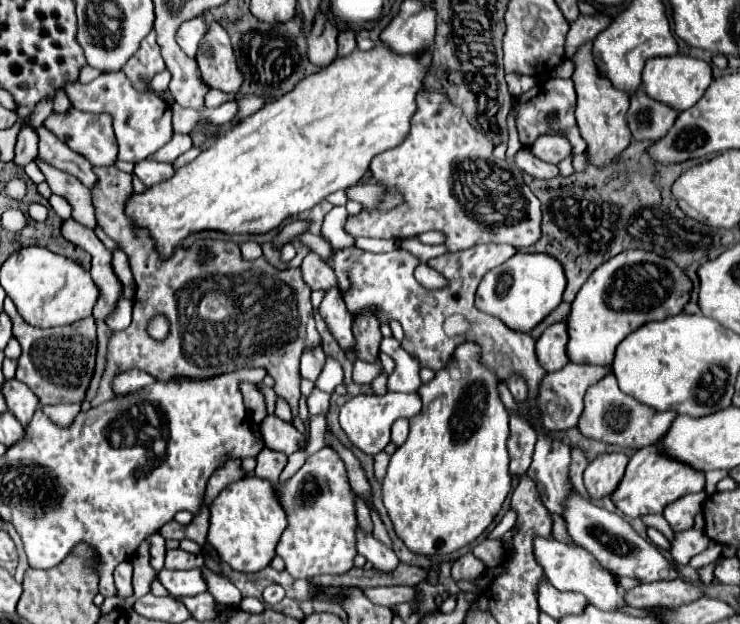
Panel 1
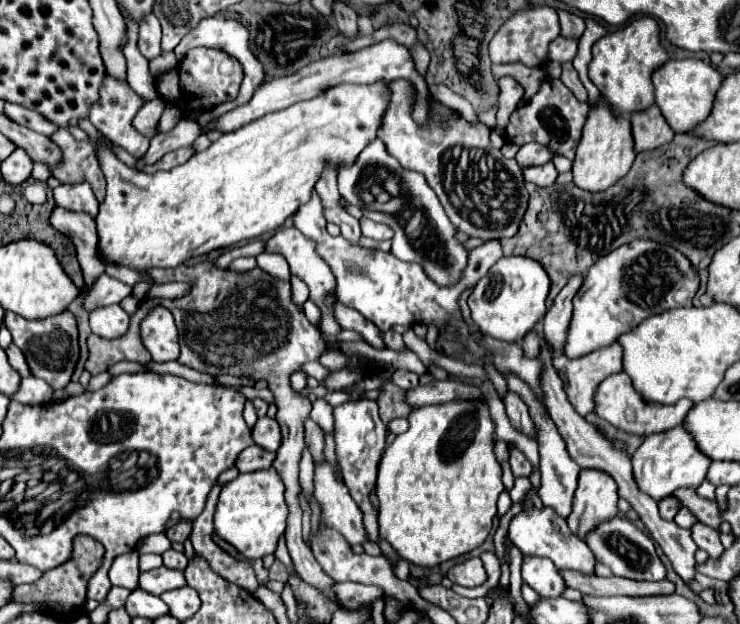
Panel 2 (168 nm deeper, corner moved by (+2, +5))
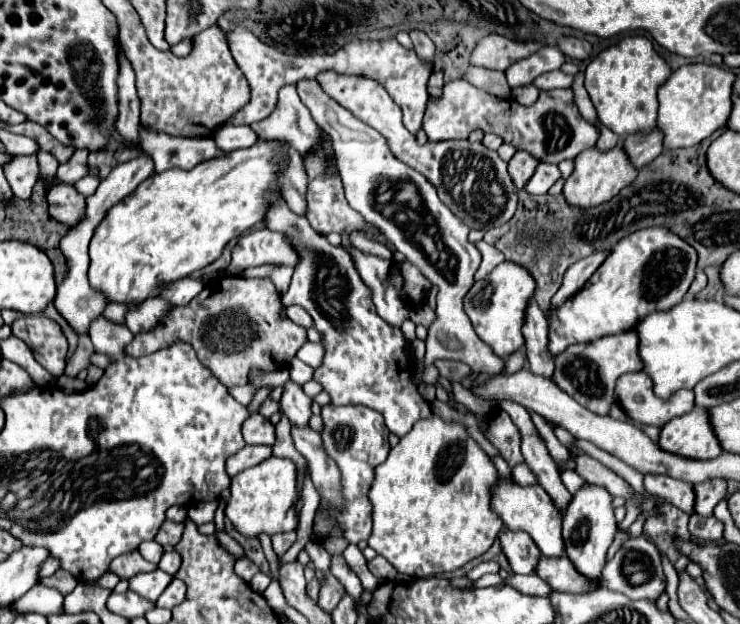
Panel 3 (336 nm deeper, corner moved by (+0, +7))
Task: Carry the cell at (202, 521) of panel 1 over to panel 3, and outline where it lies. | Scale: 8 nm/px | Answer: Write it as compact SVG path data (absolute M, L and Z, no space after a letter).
M165 521L165 525L161 525L155 541L159 545L177 545L177 541L183 535L183 523L173 523L173 521Z

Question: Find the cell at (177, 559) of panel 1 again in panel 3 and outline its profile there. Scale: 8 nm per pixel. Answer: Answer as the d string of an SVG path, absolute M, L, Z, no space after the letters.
M165 551L163 557L161 557L161 561L159 561L159 569L165 571L165 573L169 573L169 575L175 575L177 569L179 569L179 565L181 565L181 557L179 557L177 551Z

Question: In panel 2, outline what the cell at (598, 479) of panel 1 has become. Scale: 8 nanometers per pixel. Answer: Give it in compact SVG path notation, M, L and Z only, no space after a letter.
M581 469L573 513L567 517L569 529L583 539L601 521L607 521L617 513L615 479L611 479L611 475L603 475L601 471Z

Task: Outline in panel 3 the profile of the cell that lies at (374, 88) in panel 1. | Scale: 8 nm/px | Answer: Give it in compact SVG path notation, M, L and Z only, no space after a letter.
M259 139L251 149L239 149L221 159L199 163L191 171L169 169L163 173L153 173L133 191L133 195L127 195L117 207L111 207L107 217L95 229L89 245L89 285L103 293L109 303L125 303L127 307L135 309L141 305L141 301L159 297L161 285L189 277L191 273L213 263L233 237L239 237L243 231L263 221L273 199L269 189L273 187L277 193L281 191L275 181L279 167L271 163L271 157L277 153L277 145L277 141Z

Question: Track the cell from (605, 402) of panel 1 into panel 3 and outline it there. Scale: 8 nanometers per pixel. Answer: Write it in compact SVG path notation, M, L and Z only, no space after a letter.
M643 371L621 375L615 393L625 413L643 425L663 427L673 417L689 413L695 407L693 393L689 389L679 389L669 399L657 397L653 393L651 377Z

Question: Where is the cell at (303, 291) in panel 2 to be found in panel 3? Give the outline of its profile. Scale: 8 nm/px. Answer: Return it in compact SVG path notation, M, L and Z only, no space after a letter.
M291 305L291 307L287 309L287 317L289 317L293 323L303 325L303 329L311 329L311 327L313 327L313 321L311 321L309 313L307 313L305 309L297 307L297 305Z

